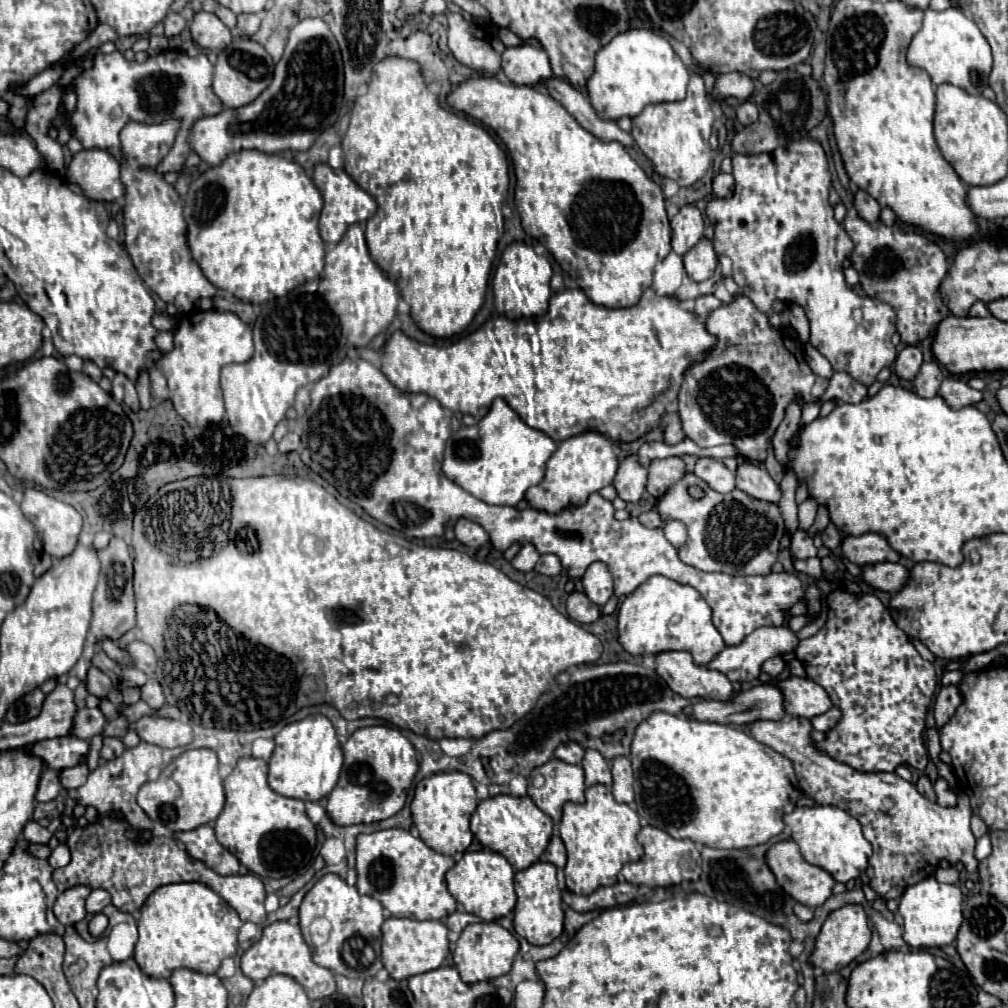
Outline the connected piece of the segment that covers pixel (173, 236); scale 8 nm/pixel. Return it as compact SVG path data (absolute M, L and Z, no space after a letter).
M168 119L168 121L160 121L160 123L138 123L138 121L130 121L130 123L124 125L124 129L120 131L122 155L124 155L124 161L126 161L126 163L122 165L122 183L126 185L126 205L124 205L124 233L126 233L126 235L124 235L124 245L126 245L126 251L128 251L130 259L132 259L132 263L136 265L136 271L140 273L142 281L144 281L144 283L146 283L162 301L174 303L176 309L178 309L180 313L188 313L188 311L192 311L196 299L200 299L200 297L214 297L214 295L216 295L216 287L202 275L198 263L196 263L196 261L192 259L192 255L190 255L190 249L188 249L188 243L186 243L186 223L184 223L184 217L182 217L182 199L180 199L180 195L176 193L176 189L174 189L170 183L164 181L164 175L156 171L158 163L160 163L160 161L166 157L166 153L170 151L172 143L174 143L174 139L176 139L178 129L180 129L180 119Z

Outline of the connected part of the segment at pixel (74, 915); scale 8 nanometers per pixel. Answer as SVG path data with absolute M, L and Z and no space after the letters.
M76 885L62 891L54 903L54 915L62 925L74 925L86 917L86 897L90 895L90 887Z

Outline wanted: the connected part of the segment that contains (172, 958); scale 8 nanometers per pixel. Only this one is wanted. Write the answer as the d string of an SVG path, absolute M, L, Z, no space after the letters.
M204 883L162 885L142 905L134 959L146 975L156 979L168 979L180 967L198 973L216 973L222 959L236 953L242 923L238 913Z

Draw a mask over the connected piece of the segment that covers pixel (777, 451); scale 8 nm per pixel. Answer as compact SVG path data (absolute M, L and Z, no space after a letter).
M798 401L790 403L790 407L786 409L786 417L780 423L778 431L772 437L772 447L774 447L774 457L776 461L784 467L788 461L788 451L790 451L790 441L794 437L794 433L798 431L798 423L800 423L800 413L802 413L802 405Z

